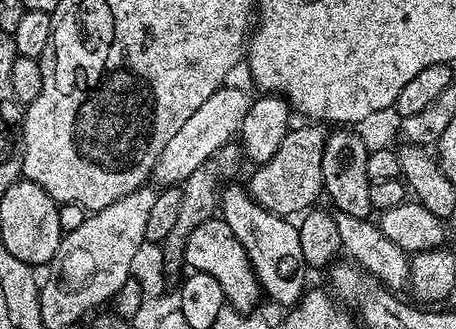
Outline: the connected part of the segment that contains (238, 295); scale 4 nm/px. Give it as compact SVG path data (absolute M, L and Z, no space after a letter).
M213 217L210 221L202 221L194 233L186 241L184 263L193 272L210 274L218 281L225 294L227 306L239 313L252 313L262 300L262 288L244 246L234 237L230 225L226 225L223 217Z

